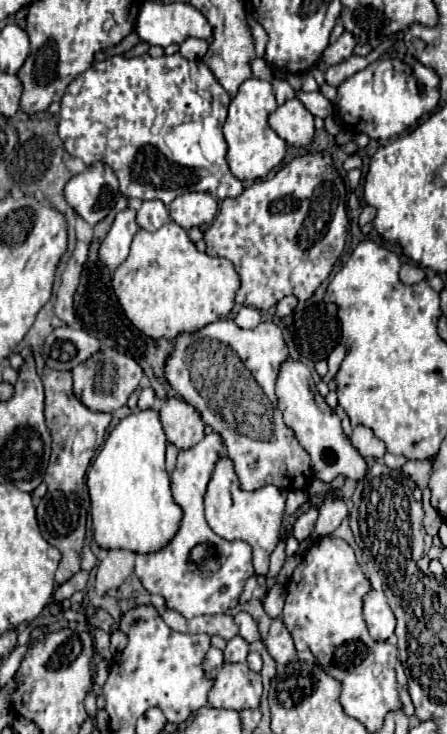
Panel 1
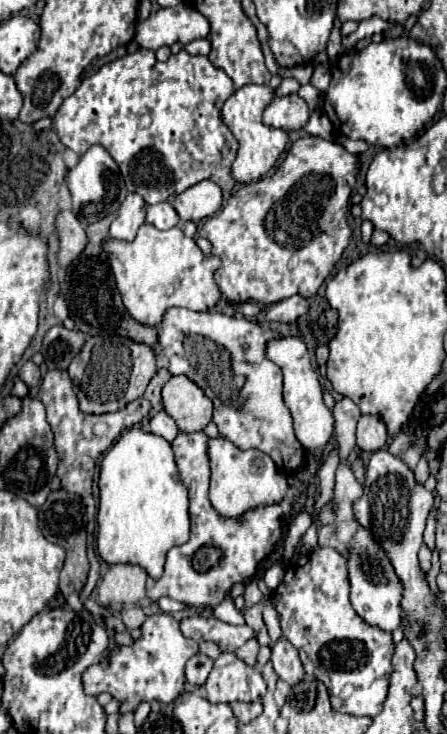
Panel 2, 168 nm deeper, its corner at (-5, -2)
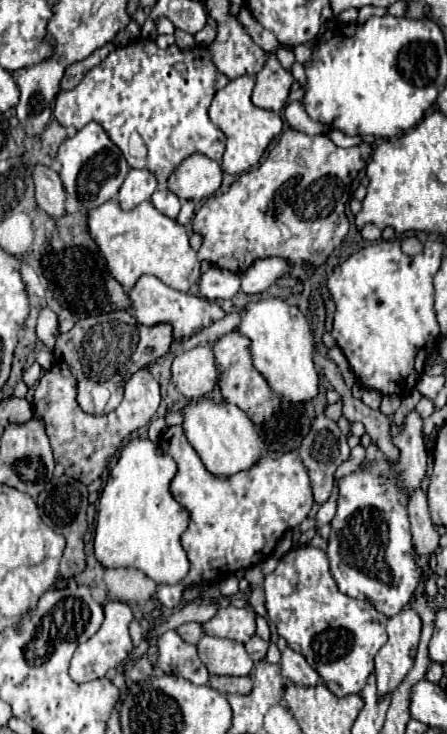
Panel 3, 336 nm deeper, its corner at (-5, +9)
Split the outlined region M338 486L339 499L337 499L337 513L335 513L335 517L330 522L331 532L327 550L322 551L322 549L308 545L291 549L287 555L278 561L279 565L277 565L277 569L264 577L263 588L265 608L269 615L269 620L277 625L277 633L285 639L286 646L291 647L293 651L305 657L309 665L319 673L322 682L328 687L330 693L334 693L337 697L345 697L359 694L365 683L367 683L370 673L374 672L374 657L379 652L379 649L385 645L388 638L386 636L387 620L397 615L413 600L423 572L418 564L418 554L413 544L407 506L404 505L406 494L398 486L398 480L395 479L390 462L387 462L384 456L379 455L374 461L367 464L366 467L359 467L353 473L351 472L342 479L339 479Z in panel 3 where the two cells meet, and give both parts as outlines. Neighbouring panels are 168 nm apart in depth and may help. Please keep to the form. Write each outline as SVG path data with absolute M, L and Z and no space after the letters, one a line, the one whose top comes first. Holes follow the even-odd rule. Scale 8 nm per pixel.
M382 455L366 467L359 467L339 479L338 486L337 513L330 522L331 532L326 550L331 574L341 593L354 599L370 601L385 617L393 617L413 600L423 576L413 544L407 506L404 505L406 494L398 486L390 462Z
M304 546L299 548L293 548L287 553L281 560L278 561L277 569L272 573L266 575L263 583L265 608L268 613L269 620L277 625L277 633L286 641L286 646L291 647L293 651L301 654L308 661L309 665L313 667L317 673L321 676L322 682L328 687L330 693L334 693L337 697L345 697L353 694L359 694L363 686L368 681L368 677L371 672L374 672L374 657L379 652L379 649L387 642L388 636L386 636L386 624L388 617L385 617L383 613L380 613L371 605L370 601L362 599L351 598L339 591L335 578L331 574L329 568L329 560L326 555L326 551L322 551L317 547Z

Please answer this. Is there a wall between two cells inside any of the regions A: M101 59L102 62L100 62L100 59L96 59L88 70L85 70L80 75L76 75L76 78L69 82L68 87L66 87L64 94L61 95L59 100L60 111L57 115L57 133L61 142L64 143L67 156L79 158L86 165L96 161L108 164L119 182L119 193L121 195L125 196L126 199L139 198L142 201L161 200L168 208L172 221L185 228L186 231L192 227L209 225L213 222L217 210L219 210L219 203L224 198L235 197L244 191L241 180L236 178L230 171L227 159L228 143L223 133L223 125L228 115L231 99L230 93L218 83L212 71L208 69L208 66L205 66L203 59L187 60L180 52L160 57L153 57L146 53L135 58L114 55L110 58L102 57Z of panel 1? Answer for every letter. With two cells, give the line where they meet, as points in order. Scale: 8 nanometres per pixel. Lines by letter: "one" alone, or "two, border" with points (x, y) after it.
A: two, border (220, 201), (208, 191), (188, 191), (178, 195), (167, 207)

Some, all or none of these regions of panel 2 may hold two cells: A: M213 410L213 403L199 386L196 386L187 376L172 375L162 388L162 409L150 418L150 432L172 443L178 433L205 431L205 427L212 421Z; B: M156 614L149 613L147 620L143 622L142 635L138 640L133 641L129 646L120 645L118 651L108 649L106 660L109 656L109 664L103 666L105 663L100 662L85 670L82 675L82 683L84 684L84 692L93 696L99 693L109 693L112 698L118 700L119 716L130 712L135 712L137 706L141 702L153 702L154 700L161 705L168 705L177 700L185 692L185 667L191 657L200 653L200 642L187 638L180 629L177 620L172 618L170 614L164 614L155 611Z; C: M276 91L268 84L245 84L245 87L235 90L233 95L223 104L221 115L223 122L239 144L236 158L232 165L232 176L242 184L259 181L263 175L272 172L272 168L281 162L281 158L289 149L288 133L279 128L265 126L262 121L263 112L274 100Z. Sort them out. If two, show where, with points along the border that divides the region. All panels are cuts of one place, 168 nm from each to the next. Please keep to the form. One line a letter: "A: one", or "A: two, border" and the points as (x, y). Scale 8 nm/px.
A: two, border (163, 408), (173, 420), (180, 432)
B: one
C: one

